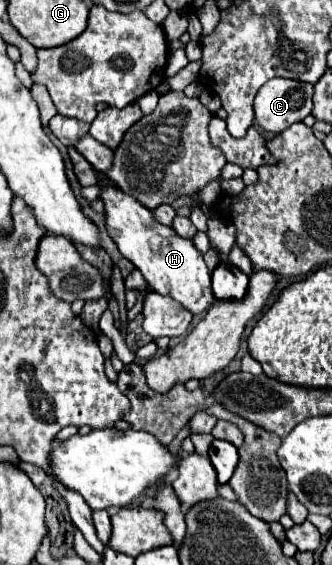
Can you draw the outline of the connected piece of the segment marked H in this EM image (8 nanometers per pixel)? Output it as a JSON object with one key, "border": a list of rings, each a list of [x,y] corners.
{"border":[[[97,171],[97,179],[105,183],[99,193],[99,199],[105,205],[105,227],[121,255],[141,271],[141,275],[155,293],[171,295],[193,315],[207,311],[215,301],[211,291],[211,277],[203,255],[195,249],[193,241],[179,237],[171,227],[155,221],[153,213],[147,207],[143,207],[137,199],[113,185],[105,173]]]}

